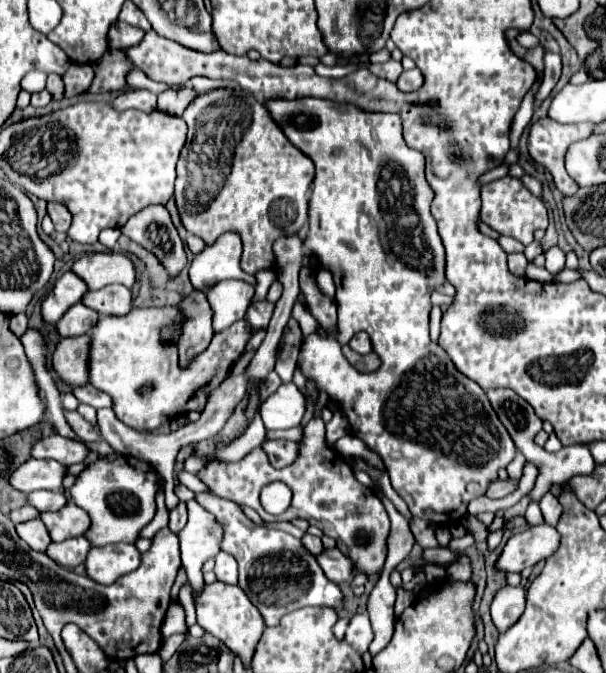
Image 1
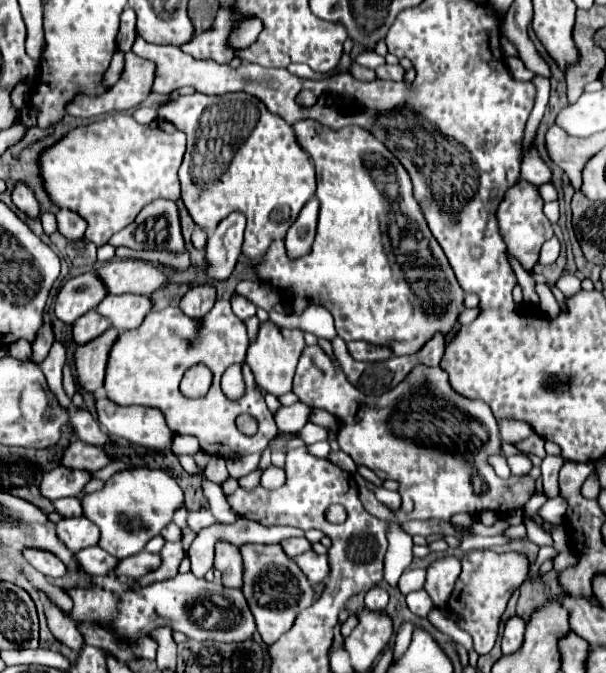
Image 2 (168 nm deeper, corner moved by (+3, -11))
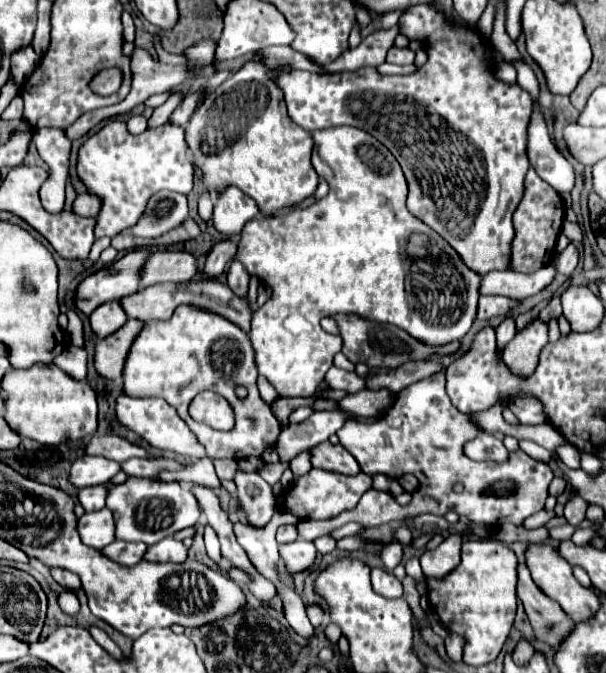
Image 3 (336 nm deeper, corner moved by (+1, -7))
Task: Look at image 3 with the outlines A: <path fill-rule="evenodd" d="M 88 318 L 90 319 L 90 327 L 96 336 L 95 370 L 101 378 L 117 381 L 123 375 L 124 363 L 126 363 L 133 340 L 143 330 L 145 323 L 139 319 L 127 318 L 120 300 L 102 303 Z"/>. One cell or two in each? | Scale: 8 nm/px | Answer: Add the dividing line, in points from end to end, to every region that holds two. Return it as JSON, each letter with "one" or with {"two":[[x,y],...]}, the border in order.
{"A":{"two":[[128,318],[111,334],[96,339]]}}

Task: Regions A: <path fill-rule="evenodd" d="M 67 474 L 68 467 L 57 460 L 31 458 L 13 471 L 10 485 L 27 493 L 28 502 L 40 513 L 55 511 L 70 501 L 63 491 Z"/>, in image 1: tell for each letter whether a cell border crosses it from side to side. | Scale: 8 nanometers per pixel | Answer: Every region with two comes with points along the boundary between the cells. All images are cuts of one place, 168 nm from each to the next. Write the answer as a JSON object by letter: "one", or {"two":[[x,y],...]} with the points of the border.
{"A":{"two":[[62,491],[37,489],[27,493]]}}

